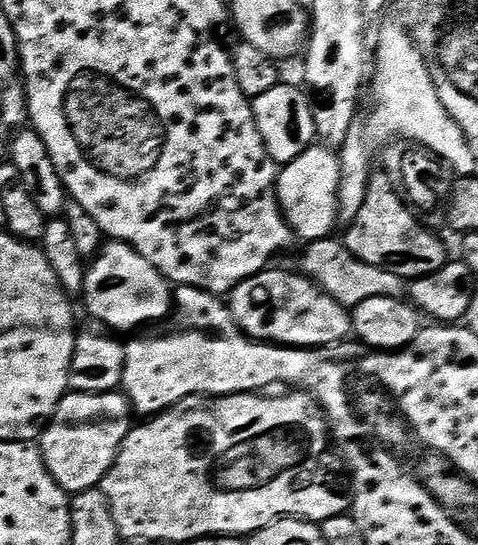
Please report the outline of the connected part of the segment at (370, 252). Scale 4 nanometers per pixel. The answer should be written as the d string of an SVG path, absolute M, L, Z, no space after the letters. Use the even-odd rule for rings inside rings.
M374 172L369 177L369 191L363 209L344 231L343 241L345 247L359 260L412 280L439 272L439 268L446 264L445 246L433 234L436 233L424 221L419 220L394 192L389 175Z

